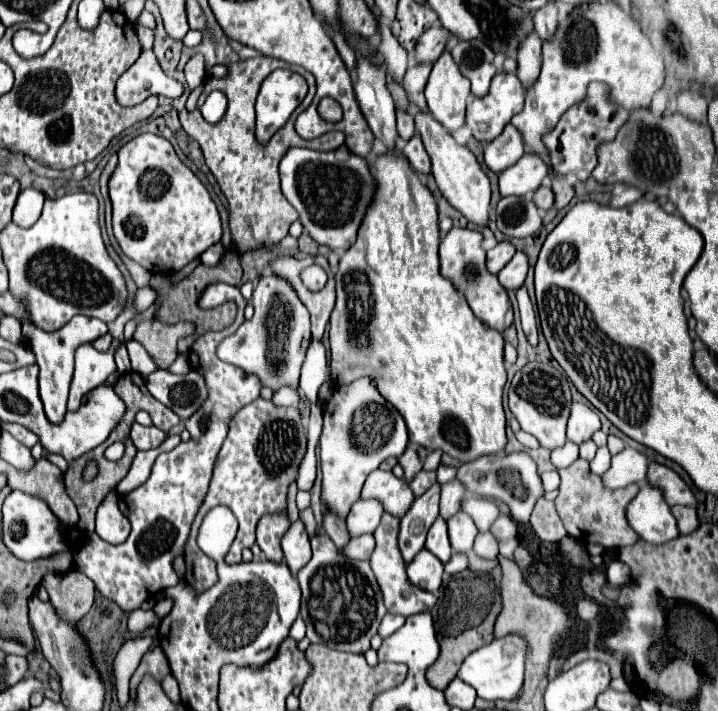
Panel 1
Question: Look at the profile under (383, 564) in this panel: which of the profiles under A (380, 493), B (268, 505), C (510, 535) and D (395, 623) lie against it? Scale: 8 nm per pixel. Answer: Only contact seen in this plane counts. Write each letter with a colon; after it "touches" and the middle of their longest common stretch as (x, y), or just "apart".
A: touches (392, 514)
B: apart
C: apart
D: touches (397, 613)

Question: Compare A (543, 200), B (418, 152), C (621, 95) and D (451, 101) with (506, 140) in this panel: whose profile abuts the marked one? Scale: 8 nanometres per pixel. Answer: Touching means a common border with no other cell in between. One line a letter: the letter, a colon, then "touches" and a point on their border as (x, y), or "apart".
A: apart
B: apart
C: touches (520, 136)
D: apart

